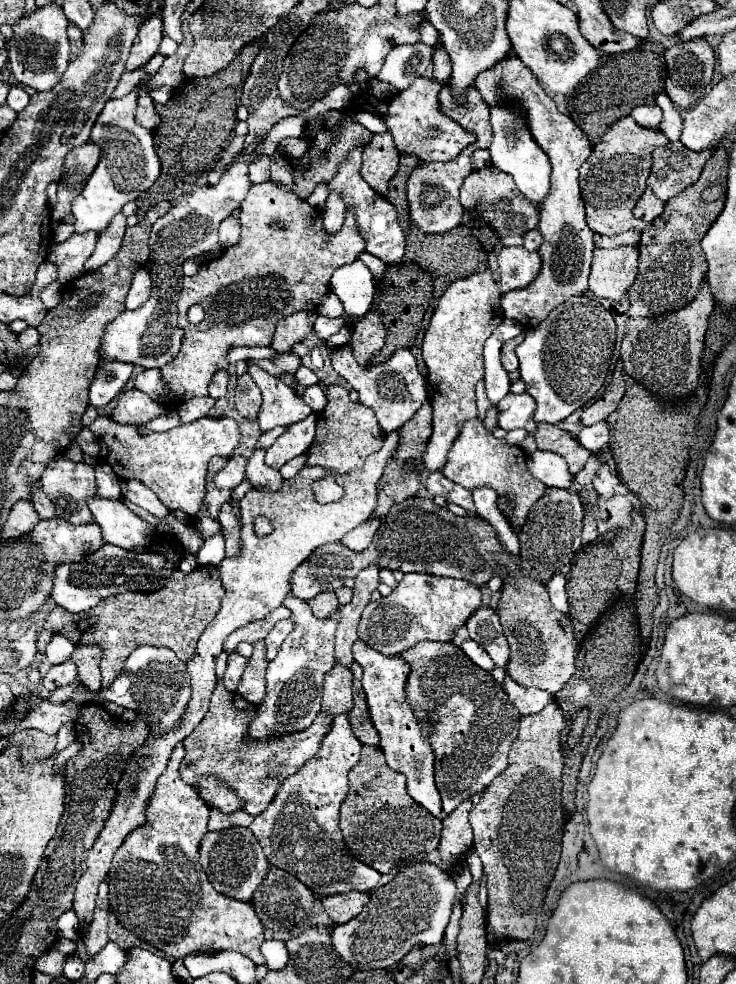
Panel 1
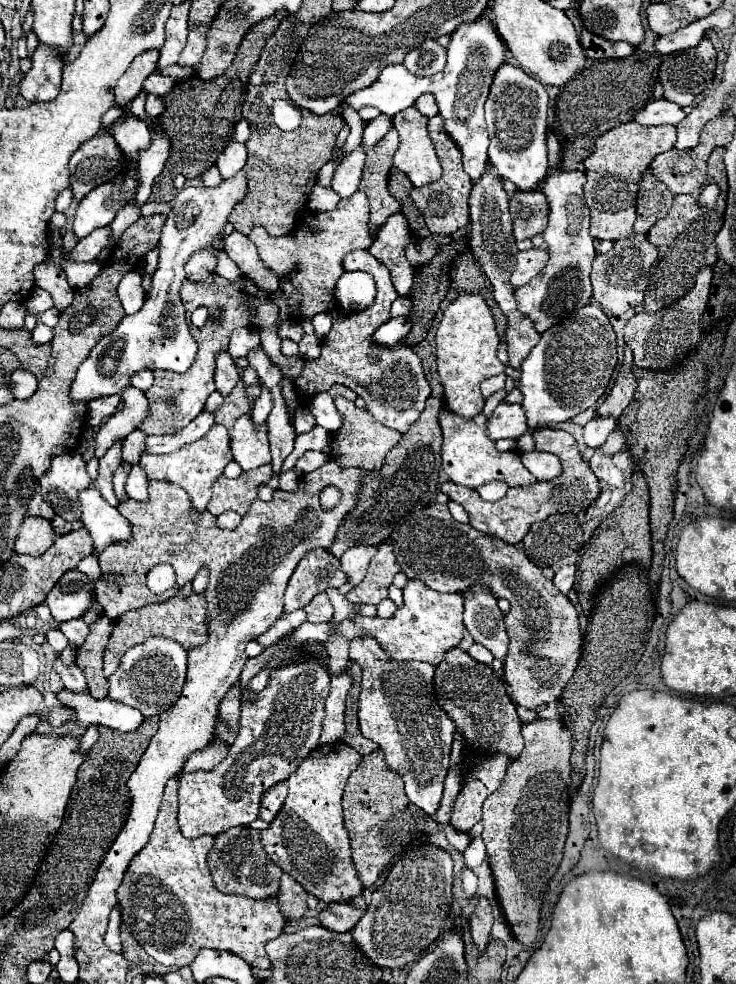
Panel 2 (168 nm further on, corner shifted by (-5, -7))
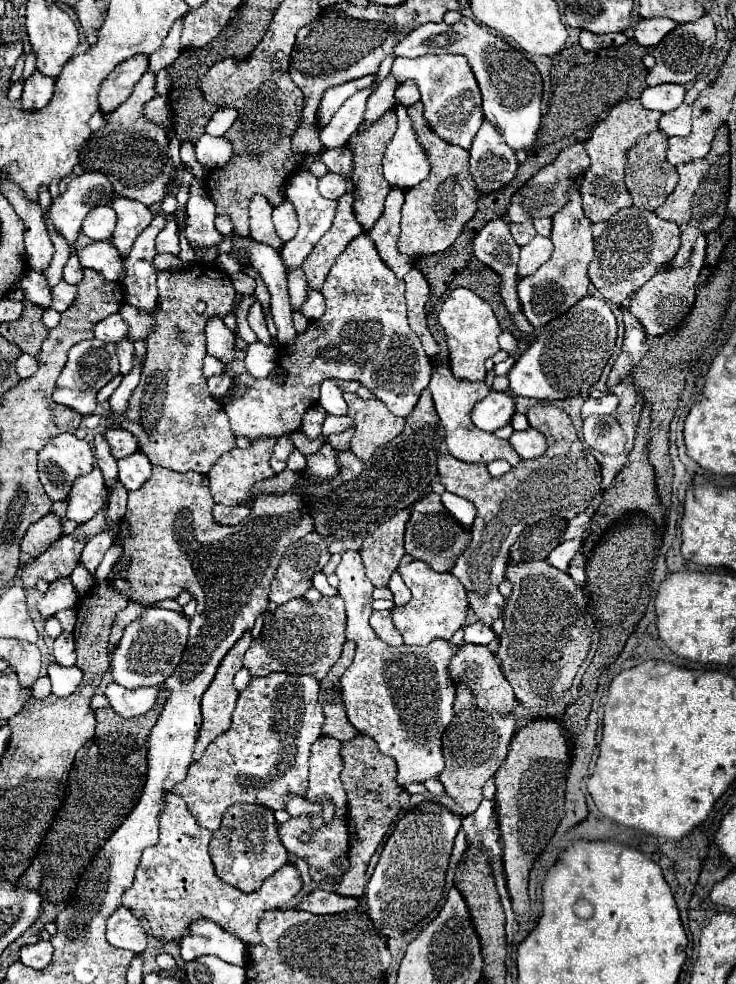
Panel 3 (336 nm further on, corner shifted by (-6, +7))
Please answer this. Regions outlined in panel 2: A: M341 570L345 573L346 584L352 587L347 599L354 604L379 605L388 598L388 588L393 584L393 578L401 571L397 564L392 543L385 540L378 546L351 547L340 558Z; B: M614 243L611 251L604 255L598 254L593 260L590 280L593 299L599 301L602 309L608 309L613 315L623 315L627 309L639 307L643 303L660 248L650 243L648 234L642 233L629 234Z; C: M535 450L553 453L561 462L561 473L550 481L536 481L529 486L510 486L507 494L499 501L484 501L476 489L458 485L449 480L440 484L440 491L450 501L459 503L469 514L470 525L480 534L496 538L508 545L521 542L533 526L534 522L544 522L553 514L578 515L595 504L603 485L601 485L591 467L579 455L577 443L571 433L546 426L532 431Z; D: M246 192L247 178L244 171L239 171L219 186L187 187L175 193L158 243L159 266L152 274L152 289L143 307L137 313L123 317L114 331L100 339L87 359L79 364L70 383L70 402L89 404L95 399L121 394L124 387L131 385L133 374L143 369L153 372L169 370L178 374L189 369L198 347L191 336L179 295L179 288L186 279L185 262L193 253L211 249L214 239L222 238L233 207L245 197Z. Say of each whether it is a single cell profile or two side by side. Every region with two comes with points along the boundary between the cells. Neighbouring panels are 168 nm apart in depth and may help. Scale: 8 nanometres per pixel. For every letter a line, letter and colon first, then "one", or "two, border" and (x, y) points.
A: two, border (378, 546), (370, 559), (364, 577), (352, 588)
B: one
C: one
D: one

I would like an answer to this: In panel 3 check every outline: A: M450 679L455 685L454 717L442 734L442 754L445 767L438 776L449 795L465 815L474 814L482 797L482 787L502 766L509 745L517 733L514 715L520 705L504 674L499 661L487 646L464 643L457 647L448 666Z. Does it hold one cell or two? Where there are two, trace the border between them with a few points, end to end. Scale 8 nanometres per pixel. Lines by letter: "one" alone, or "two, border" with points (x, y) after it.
A: two, border (455, 685), (463, 683), (470, 691), (476, 705), (482, 710), (502, 714)

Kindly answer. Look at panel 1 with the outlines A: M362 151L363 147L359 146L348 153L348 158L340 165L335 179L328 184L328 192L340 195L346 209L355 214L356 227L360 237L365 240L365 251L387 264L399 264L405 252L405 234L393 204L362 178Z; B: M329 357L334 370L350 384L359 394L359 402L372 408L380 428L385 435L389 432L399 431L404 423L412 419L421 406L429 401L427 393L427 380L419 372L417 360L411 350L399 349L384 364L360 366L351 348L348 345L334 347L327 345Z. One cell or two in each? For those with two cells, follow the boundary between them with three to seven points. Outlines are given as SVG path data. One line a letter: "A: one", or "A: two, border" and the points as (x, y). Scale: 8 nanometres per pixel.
A: one
B: one

